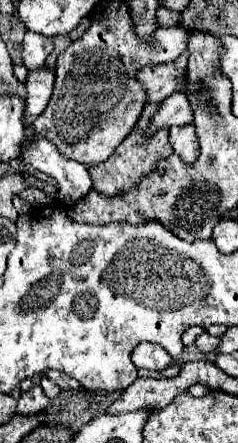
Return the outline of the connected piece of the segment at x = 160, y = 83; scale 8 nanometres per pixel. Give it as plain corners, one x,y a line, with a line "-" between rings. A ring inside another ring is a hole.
183,52
175,62
159,64
159,66
145,66
137,72
137,82
145,88
147,102
159,104
159,100
165,100
169,94
183,88
181,80
187,70
187,58
189,54

